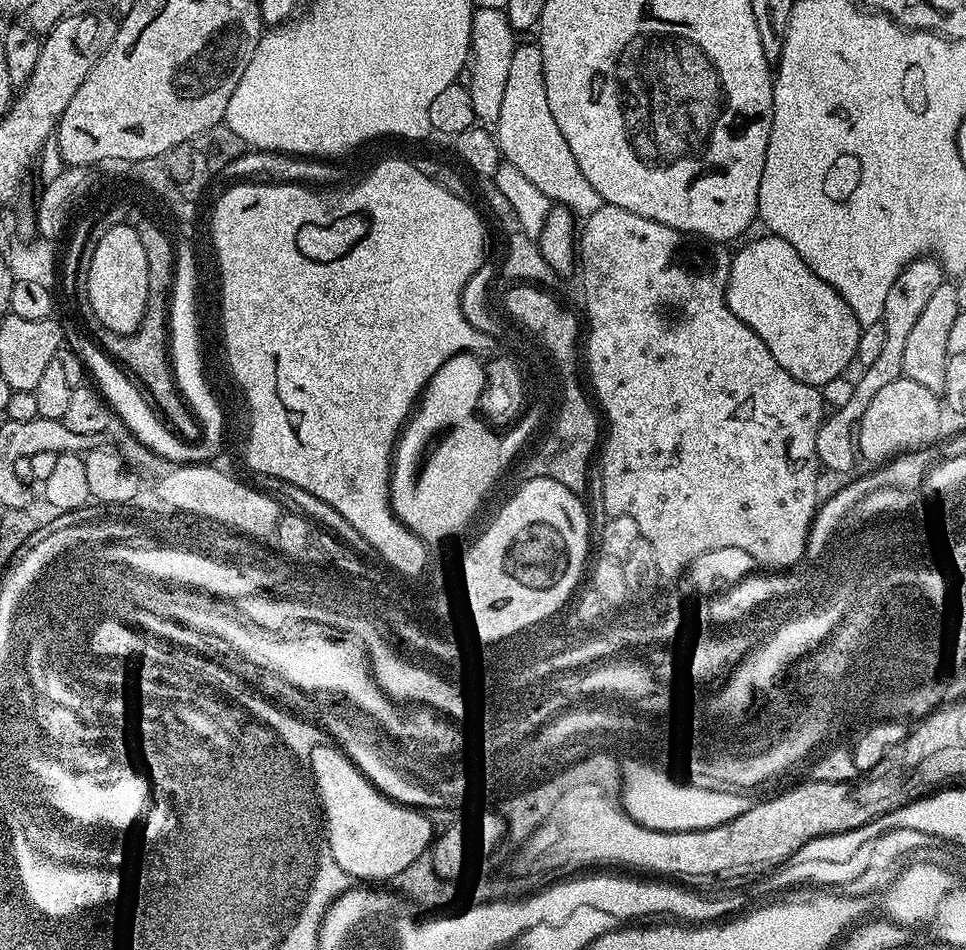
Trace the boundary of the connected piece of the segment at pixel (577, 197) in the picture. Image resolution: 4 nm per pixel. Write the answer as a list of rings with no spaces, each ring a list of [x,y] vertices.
[[[521,43],[515,47],[512,60],[510,60],[499,120],[494,125],[494,135],[499,142],[501,157],[507,163],[517,167],[553,203],[571,209],[573,215],[580,218],[586,218],[603,204],[601,195],[582,174],[578,162],[574,161],[574,154],[571,153],[570,146],[566,145],[566,140],[562,138],[558,122],[554,121],[554,114],[551,113],[549,102],[546,99],[542,54],[539,45],[535,43],[524,45]]]

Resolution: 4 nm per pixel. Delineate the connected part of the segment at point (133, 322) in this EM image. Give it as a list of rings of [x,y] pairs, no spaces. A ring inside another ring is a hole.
[[[122,223],[116,224],[112,229],[107,230],[101,242],[95,247],[89,264],[89,298],[90,306],[98,316],[98,322],[102,322],[106,330],[123,336],[129,336],[138,330],[148,305],[148,263],[146,250],[142,247],[142,238],[135,227],[128,230]]]

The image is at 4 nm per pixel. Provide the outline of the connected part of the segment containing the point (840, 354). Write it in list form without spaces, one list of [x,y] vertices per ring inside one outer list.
[[[771,234],[763,235],[750,241],[745,248],[738,249],[736,257],[730,260],[726,289],[730,310],[742,318],[742,322],[746,322],[746,326],[762,338],[762,342],[766,342],[770,354],[774,354],[774,362],[778,362],[782,370],[807,384],[825,386],[831,380],[838,379],[848,367],[853,367],[862,331],[858,318],[840,293],[822,282],[822,278],[806,266],[802,254],[798,254],[790,242]]]

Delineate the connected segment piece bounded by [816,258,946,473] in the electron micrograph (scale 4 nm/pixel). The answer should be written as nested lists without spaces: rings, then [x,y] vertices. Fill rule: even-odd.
[[[921,258],[913,260],[894,278],[890,290],[886,293],[886,306],[884,307],[883,323],[886,326],[886,342],[882,346],[882,354],[878,354],[875,362],[870,362],[861,372],[860,381],[852,392],[852,397],[837,410],[829,415],[818,430],[816,443],[816,459],[825,469],[851,473],[852,467],[858,461],[858,429],[862,414],[866,414],[866,406],[870,406],[870,398],[882,390],[882,386],[890,386],[890,382],[904,376],[902,354],[906,351],[906,341],[913,327],[918,323],[926,302],[938,286],[946,283],[946,273],[940,267],[940,261],[935,258]]]

